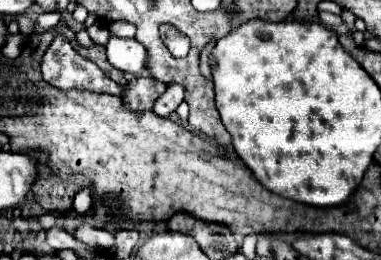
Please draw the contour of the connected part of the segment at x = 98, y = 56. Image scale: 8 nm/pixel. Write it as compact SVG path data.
M92 45L90 49L78 47L78 51L80 51L80 55L82 55L82 57L86 57L86 59L94 61L94 63L96 63L96 65L106 73L106 75L116 77L116 81L118 81L118 83L126 85L124 73L122 73L122 71L118 71L118 69L114 69L114 67L110 67L110 61L108 61L108 57L106 57L106 47L104 47L104 45Z

